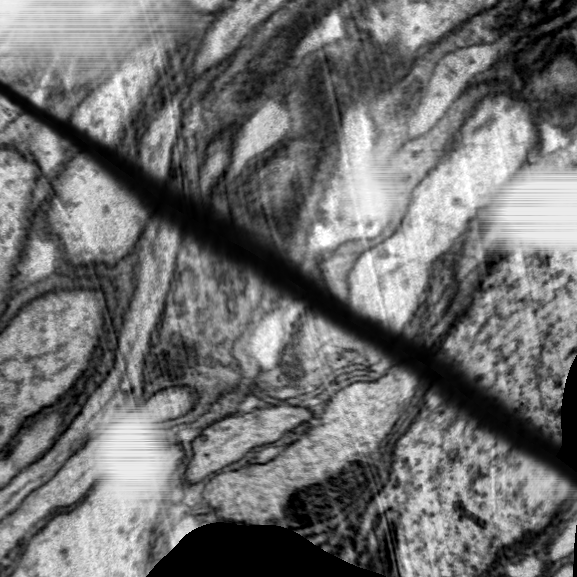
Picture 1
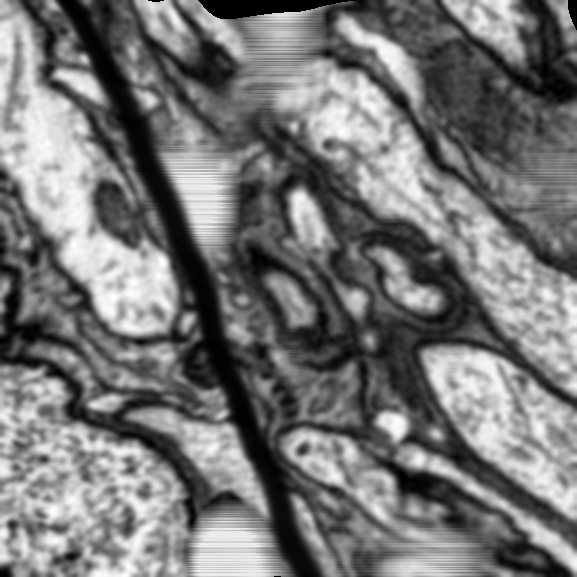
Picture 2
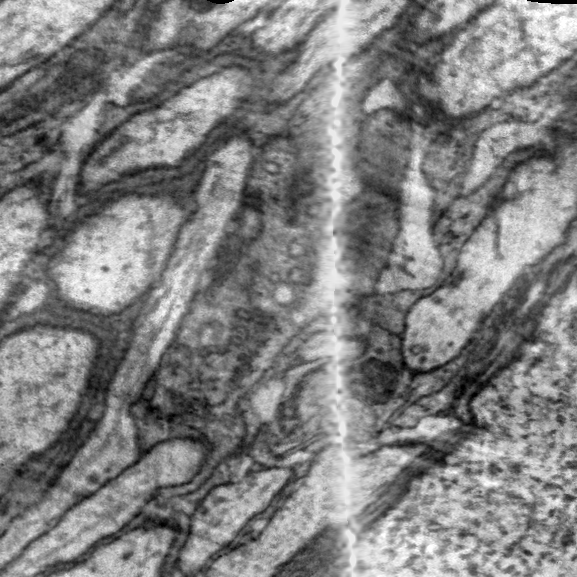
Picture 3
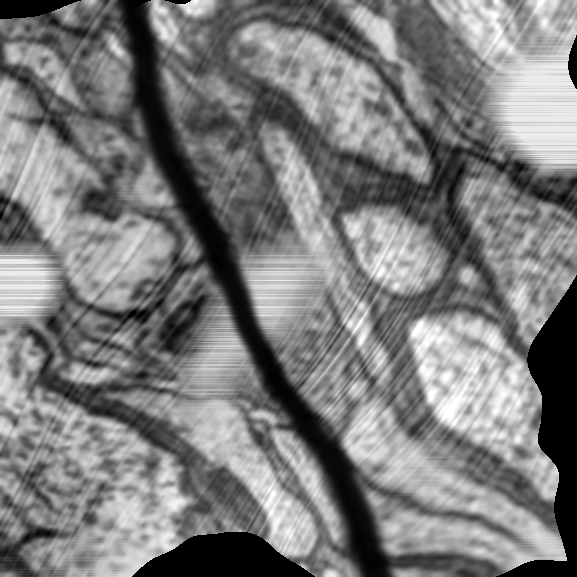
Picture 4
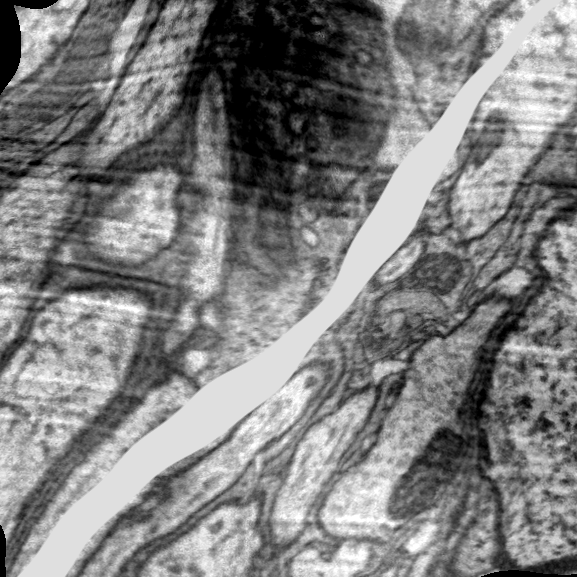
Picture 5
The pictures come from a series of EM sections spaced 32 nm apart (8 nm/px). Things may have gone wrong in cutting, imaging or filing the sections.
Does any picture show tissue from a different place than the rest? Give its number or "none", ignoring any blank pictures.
none

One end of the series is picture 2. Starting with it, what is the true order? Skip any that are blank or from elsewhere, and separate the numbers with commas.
2, 5, 4, 3, 1

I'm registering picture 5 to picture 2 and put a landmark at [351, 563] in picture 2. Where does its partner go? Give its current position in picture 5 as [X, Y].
[259, 512]

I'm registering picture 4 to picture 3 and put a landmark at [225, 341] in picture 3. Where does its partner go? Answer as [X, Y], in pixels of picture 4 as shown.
[295, 327]

